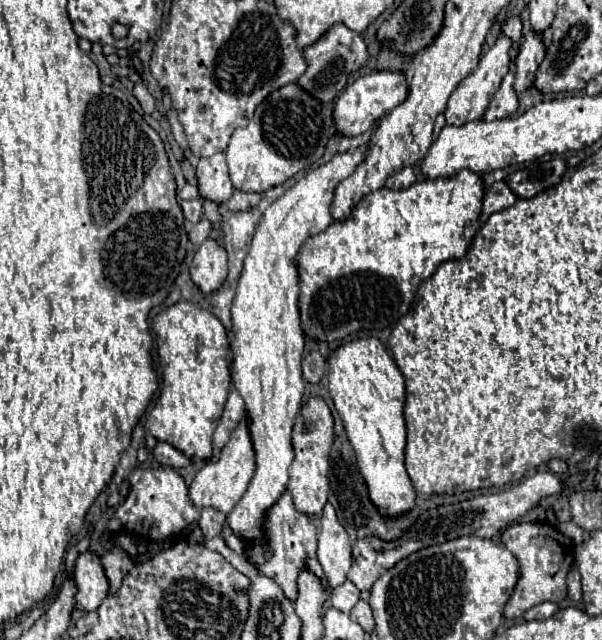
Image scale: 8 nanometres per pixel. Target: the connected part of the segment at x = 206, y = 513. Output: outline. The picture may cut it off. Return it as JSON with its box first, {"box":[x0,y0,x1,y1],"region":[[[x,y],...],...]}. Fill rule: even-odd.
{"box":[199,509,225,539],"region":[[[201,509],[201,519],[199,519],[199,527],[203,531],[203,537],[205,539],[213,539],[215,535],[221,533],[221,527],[223,527],[223,519],[225,515],[219,513],[219,511],[213,511],[213,509]]]}

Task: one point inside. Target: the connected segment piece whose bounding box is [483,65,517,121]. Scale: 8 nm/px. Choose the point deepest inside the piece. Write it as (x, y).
(504, 103)

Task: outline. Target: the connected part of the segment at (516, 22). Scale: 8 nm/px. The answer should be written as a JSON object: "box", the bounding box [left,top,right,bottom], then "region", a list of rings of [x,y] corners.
{"box":[503,17,521,59],"region":[[[509,17],[505,23],[503,23],[503,35],[511,37],[513,41],[513,47],[511,47],[511,59],[515,59],[517,51],[519,51],[519,41],[521,41],[521,19],[519,17]]]}

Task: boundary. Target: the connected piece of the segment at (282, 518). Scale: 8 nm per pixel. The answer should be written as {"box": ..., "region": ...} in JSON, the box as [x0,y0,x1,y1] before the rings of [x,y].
{"box":[257,493,325,599],"region":[[[283,493],[281,499],[271,507],[271,511],[267,515],[267,523],[265,523],[265,535],[269,539],[273,557],[267,563],[259,565],[257,569],[263,575],[275,579],[277,585],[285,591],[285,595],[289,595],[289,599],[295,599],[295,595],[297,595],[297,575],[299,575],[301,569],[313,571],[325,583],[321,565],[317,563],[317,557],[315,557],[317,529],[315,529],[315,525],[311,523],[311,519],[307,515],[301,515],[293,507],[293,501],[291,501],[291,495],[289,493]]]}

